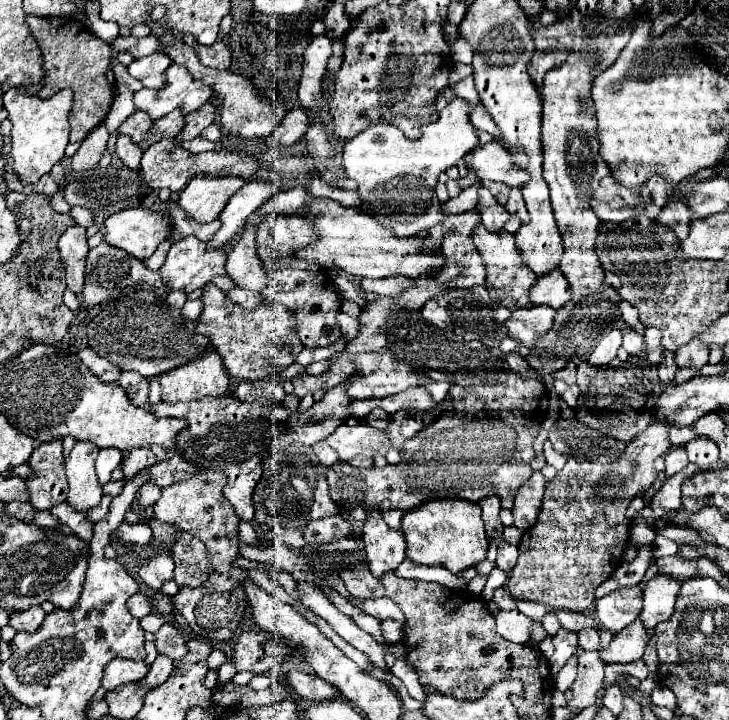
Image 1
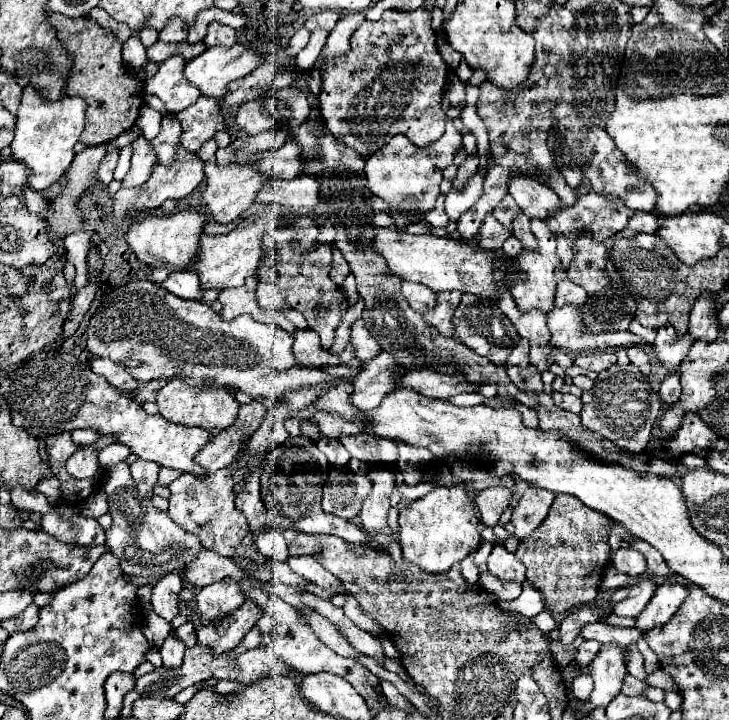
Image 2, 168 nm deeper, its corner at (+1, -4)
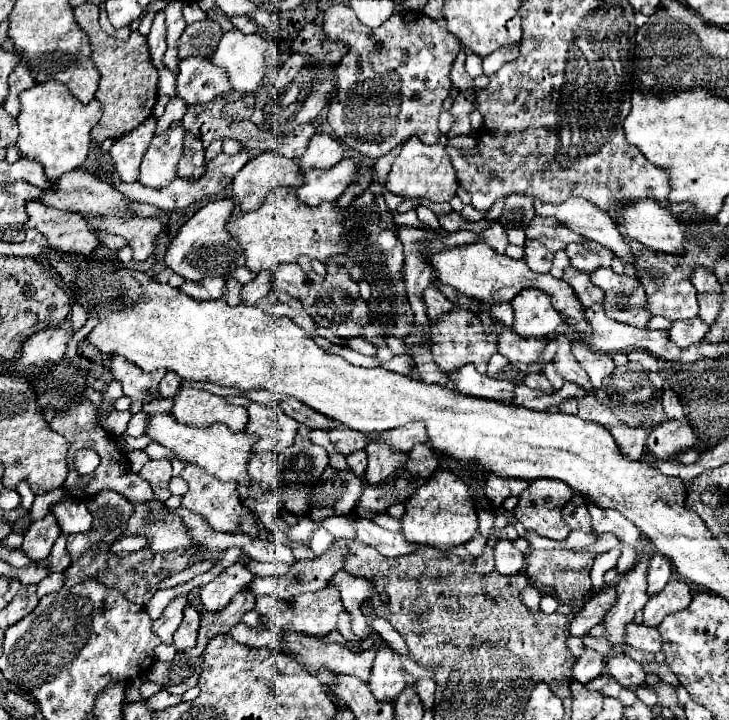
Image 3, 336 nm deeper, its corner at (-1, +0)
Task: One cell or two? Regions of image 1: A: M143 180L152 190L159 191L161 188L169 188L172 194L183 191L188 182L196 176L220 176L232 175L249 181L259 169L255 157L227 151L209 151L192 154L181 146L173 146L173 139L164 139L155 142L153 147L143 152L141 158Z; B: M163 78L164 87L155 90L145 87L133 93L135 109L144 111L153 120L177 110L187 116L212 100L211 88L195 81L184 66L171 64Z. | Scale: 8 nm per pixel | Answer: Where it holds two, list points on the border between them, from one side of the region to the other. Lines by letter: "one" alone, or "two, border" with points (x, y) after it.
A: one
B: one

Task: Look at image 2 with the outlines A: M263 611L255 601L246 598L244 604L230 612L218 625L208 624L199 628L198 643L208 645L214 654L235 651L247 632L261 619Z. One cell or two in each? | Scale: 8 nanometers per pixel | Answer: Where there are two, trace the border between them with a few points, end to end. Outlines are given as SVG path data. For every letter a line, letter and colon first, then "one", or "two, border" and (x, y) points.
A: one

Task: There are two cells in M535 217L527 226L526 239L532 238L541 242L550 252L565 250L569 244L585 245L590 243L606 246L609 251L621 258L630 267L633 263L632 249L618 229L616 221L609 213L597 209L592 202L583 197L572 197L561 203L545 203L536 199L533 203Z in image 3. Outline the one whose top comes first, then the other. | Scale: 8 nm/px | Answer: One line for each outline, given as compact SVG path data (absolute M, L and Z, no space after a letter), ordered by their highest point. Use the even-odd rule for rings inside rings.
M572 197L561 203L545 203L536 199L533 206L537 216L555 218L555 220L561 222L561 224L568 226L571 231L582 234L582 237L587 238L590 242L609 248L609 251L612 251L619 259L621 258L626 266L630 267L632 265L632 249L627 243L628 239L622 237L618 229L618 224L611 219L609 213L597 209L597 206L589 202L589 200L585 200L583 197Z
M537 216L529 222L526 231L526 239L532 238L541 242L550 252L557 252L558 250L565 250L569 244L590 245L590 240L582 237L582 234L575 233L555 220L552 217Z

